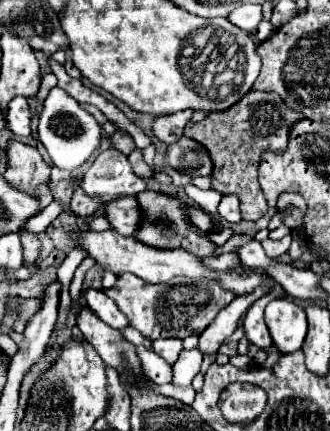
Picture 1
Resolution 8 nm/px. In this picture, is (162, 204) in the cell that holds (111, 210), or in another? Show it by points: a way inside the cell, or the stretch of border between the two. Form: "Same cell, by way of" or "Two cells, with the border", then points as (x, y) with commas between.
Two cells, with the border (135, 238), (136, 233), (141, 229), (144, 218), (143, 208), (141, 208), (136, 196)

